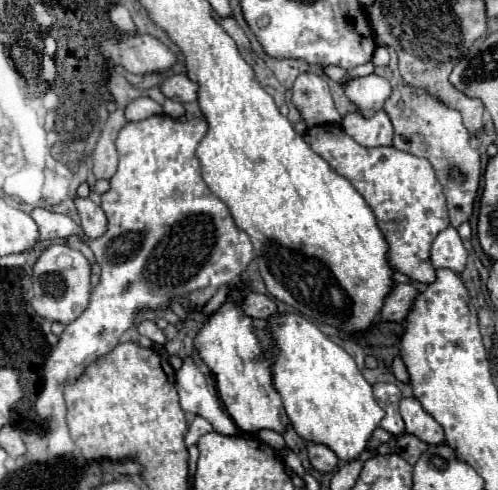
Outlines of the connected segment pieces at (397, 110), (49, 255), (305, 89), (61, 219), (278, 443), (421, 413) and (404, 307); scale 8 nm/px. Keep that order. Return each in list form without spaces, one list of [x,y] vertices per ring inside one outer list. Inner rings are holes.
[[[405,82],[393,86],[393,94],[385,102],[385,112],[389,114],[395,128],[393,146],[409,154],[423,156],[431,162],[437,180],[443,184],[451,226],[459,228],[459,224],[467,222],[473,214],[473,202],[481,178],[479,152],[469,144],[471,136],[463,126],[461,112],[449,108],[439,98],[433,98],[427,90],[409,86]]]
[[[65,244],[49,246],[35,264],[33,270],[33,310],[49,320],[57,320],[61,324],[73,322],[89,302],[91,292],[91,266],[89,260],[79,252]]]
[[[303,72],[295,80],[291,92],[293,102],[299,108],[301,118],[307,122],[307,126],[341,122],[341,114],[333,106],[333,98],[325,78],[313,72]]]
[[[33,208],[31,210],[31,216],[33,220],[39,224],[39,240],[45,240],[45,238],[69,238],[75,228],[71,228],[69,222],[65,222],[67,218],[63,214],[55,214],[47,208]]]
[[[263,430],[263,432],[259,432],[257,434],[261,440],[265,440],[269,446],[273,446],[275,450],[281,450],[283,446],[285,446],[285,440],[283,440],[283,436],[279,434],[279,432],[271,432],[271,430]]]
[[[403,398],[399,412],[407,424],[407,432],[415,434],[417,438],[421,438],[427,444],[443,444],[445,442],[445,434],[443,428],[433,420],[433,416],[429,416],[423,406],[419,404],[419,400],[415,398]]]
[[[397,284],[393,288],[393,292],[385,298],[385,306],[381,310],[381,316],[391,322],[405,322],[417,294],[419,292],[413,284]]]

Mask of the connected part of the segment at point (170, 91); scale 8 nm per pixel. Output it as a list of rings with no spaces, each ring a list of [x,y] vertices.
[[[175,74],[161,84],[161,92],[175,102],[195,102],[199,86],[187,74]]]

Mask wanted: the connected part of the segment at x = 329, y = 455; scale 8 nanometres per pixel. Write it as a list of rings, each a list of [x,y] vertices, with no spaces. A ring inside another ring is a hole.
[[[307,444],[307,452],[309,452],[309,462],[319,472],[333,472],[339,462],[337,456],[327,446],[321,444]]]

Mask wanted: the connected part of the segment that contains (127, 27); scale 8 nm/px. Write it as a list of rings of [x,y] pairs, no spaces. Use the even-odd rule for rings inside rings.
[[[117,4],[117,6],[111,6],[111,10],[109,10],[109,20],[111,20],[111,24],[121,32],[121,34],[137,34],[137,28],[135,28],[135,24],[133,24],[133,20],[131,20],[131,14],[129,14],[129,10],[125,8],[125,6],[121,6],[121,4]]]

